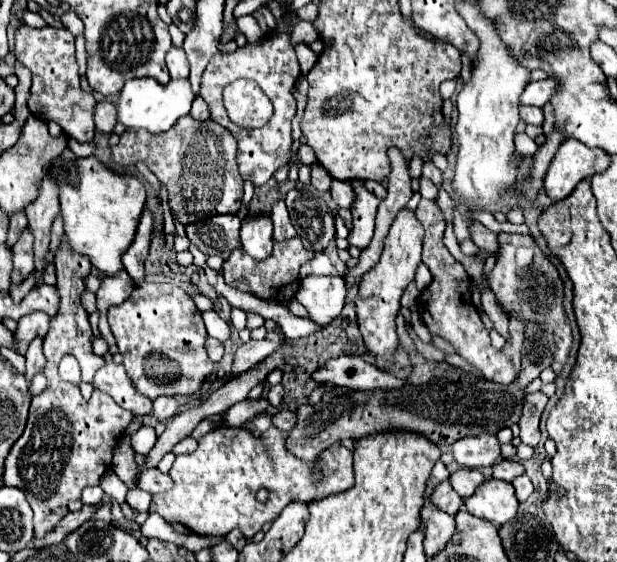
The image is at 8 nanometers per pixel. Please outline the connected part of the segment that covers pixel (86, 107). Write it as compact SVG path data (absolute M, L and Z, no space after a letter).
M22 24L16 30L16 58L32 70L32 88L28 98L30 112L50 122L54 120L66 136L76 138L78 142L92 142L96 128L94 128L94 106L96 100L90 92L80 86L78 62L74 56L74 36L68 30L56 30L52 26L44 26L40 30Z

